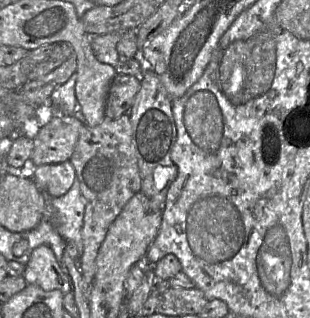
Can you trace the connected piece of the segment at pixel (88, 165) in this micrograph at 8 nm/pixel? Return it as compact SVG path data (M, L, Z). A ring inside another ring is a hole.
M123 114L114 120L104 119L95 127L84 124L69 161L75 170L84 199L81 230L83 254L80 258L80 270L85 281L93 282L98 250L109 227L126 203L141 189L137 158L132 146L129 114Z

